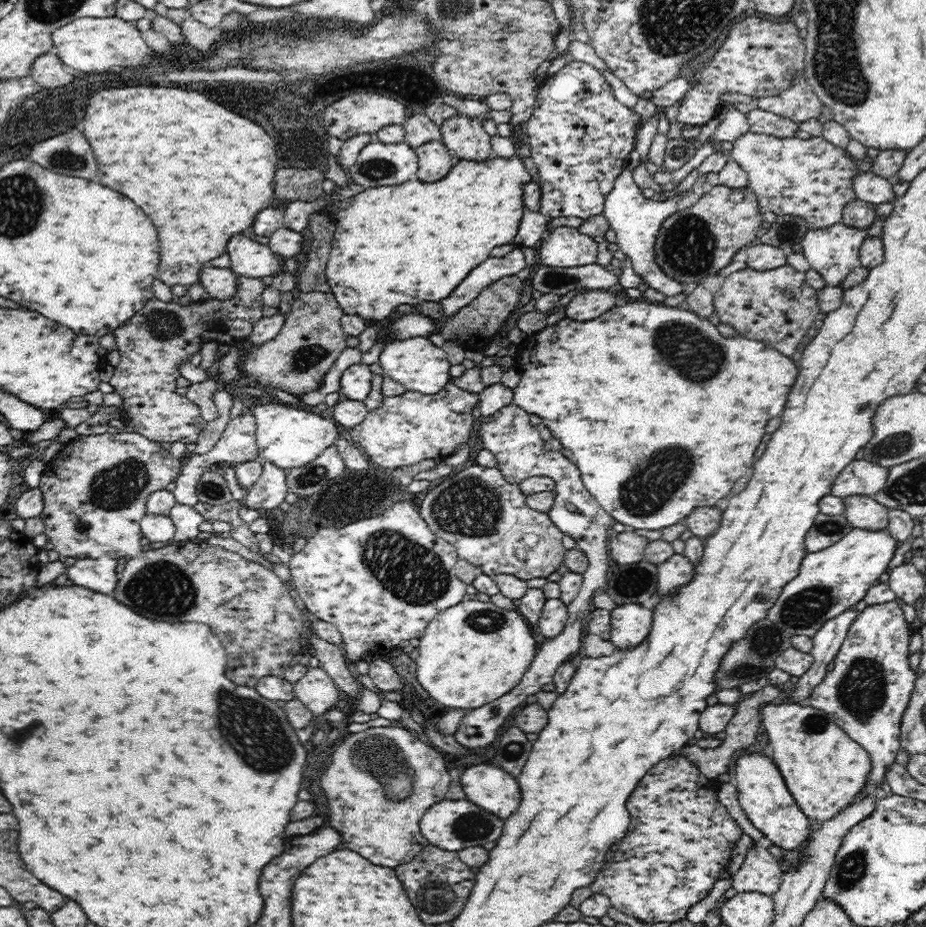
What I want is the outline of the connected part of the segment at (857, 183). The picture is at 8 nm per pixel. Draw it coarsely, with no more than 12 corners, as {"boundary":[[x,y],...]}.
{"boundary":[[860,172],[852,179],[856,198],[876,204],[894,200],[886,177]]}

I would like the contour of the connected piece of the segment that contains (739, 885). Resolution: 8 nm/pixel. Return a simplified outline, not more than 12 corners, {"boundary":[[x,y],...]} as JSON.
{"boundary":[[752,840],[733,876],[736,892],[773,896],[783,869],[768,841]]}

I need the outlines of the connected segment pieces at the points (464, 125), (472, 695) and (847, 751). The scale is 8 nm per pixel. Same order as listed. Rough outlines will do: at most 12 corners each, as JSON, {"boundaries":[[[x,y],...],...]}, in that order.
{"boundaries":[[[462,114],[441,124],[459,161],[492,161],[482,118]],[[469,599],[414,652],[448,708],[508,694],[536,655],[516,609]],[[780,700],[761,724],[815,825],[867,786],[870,753],[831,714]]]}

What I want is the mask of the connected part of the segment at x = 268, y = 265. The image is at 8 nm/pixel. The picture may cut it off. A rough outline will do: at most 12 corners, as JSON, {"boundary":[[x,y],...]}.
{"boundary":[[238,234],[226,252],[237,276],[264,278],[280,270],[277,254]]}

